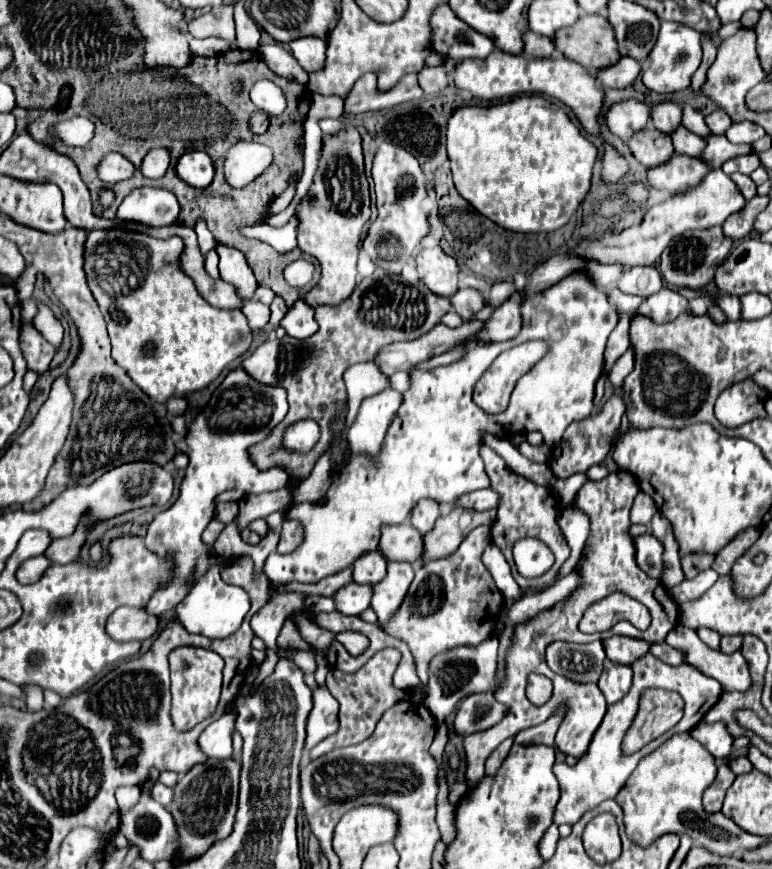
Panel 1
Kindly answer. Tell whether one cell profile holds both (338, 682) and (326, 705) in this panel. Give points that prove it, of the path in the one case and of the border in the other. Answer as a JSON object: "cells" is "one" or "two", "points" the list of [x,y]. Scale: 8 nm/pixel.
{"cells":"two","points":[[306,753],[311,751],[319,742],[325,740],[325,738],[335,734],[339,729],[338,715],[340,704],[326,685]]}

